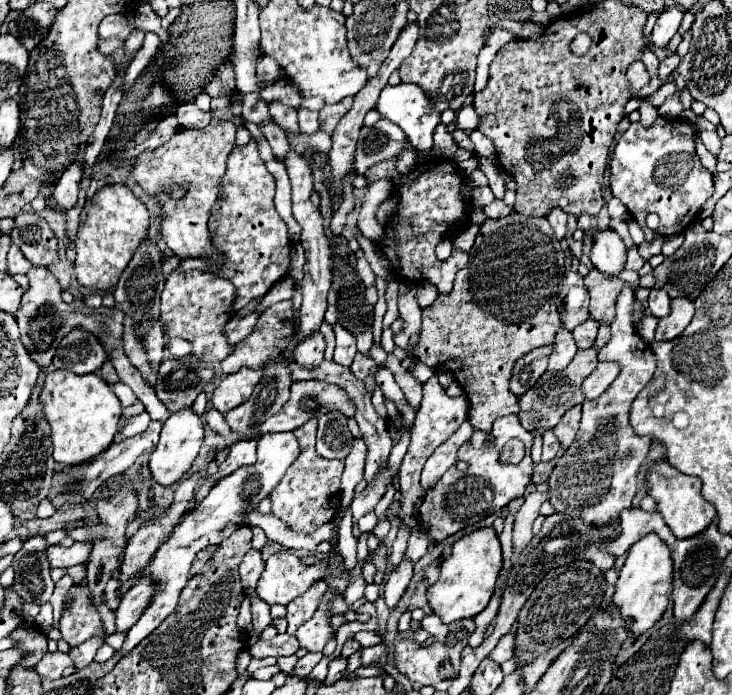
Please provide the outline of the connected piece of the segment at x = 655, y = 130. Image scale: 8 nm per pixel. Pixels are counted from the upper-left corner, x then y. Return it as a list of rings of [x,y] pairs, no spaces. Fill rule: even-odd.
[[[657,117],[649,127],[643,127],[641,121],[631,123],[617,141],[609,167],[611,191],[639,223],[645,233],[645,241],[651,241],[655,233],[683,233],[697,217],[703,203],[713,195],[713,173],[699,163],[695,155],[693,129],[681,121],[665,121],[663,117]],[[649,213],[657,213],[661,219],[655,231],[645,225],[645,217]]]

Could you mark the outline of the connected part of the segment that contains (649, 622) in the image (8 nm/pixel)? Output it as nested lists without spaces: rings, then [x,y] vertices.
[[[647,533],[629,549],[615,589],[613,603],[625,617],[633,619],[633,623],[627,619],[633,635],[645,633],[663,615],[673,591],[673,559],[669,547],[659,539],[657,533]]]

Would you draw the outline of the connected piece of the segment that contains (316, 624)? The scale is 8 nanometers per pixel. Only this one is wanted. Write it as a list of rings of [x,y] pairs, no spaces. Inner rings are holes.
[[[329,589],[317,609],[317,613],[297,629],[295,637],[299,639],[299,645],[311,653],[321,653],[325,643],[329,641],[329,637],[335,635],[335,629],[329,627],[329,601],[333,599],[333,595],[337,595],[337,589]]]

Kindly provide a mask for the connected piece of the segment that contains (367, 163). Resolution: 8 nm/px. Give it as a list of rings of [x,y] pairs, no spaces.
[[[385,119],[377,121],[373,127],[363,127],[355,151],[355,171],[365,175],[365,171],[381,161],[397,159],[403,149],[411,143],[405,139],[405,133]]]

